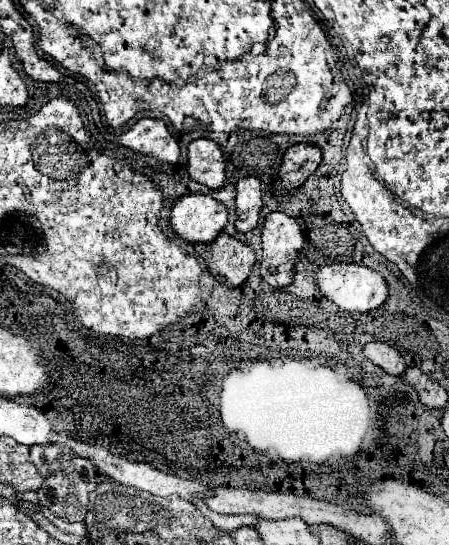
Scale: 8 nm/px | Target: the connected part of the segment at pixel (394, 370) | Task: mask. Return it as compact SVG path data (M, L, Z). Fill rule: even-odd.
M383 342L365 344L363 346L363 356L367 360L371 360L373 364L377 364L379 368L383 368L391 376L401 376L407 368L401 354L395 348L391 348L389 344L383 344Z

